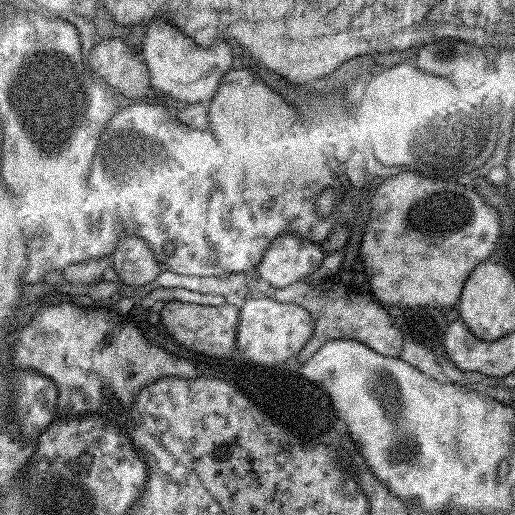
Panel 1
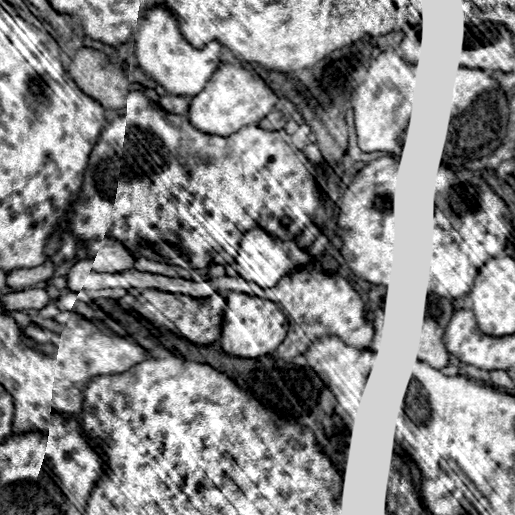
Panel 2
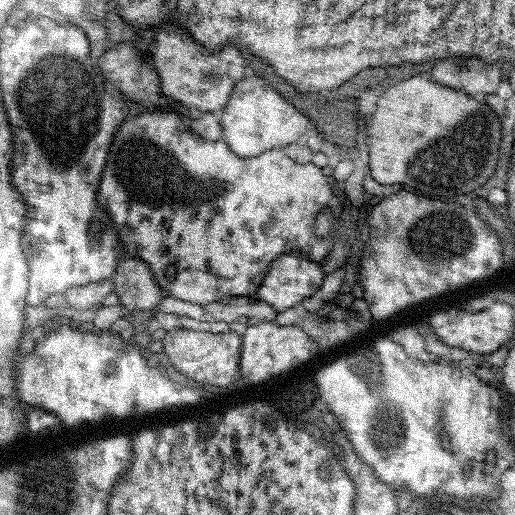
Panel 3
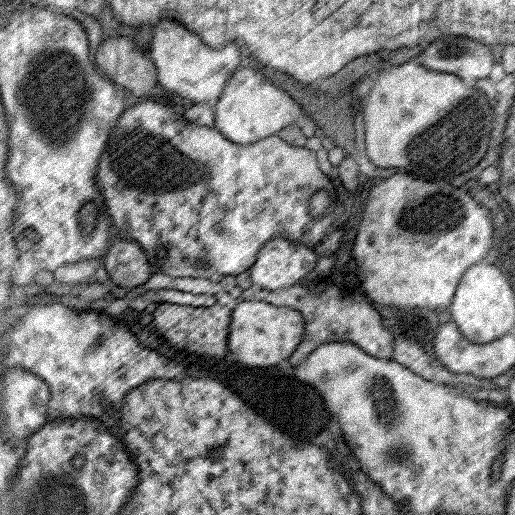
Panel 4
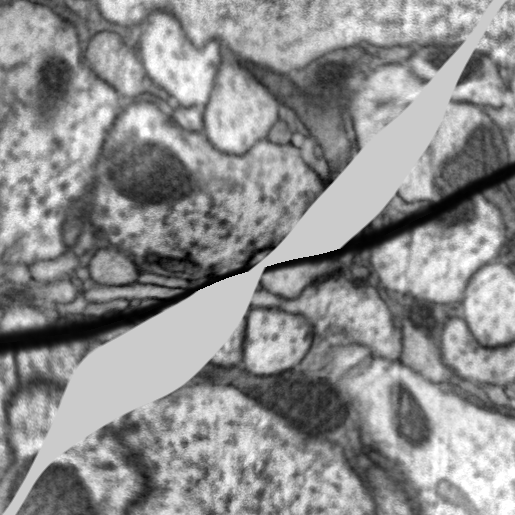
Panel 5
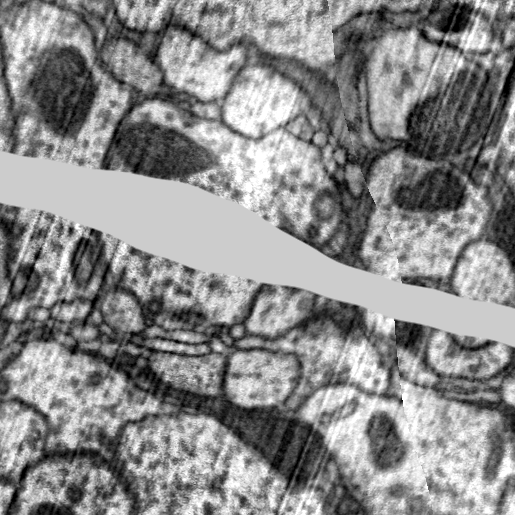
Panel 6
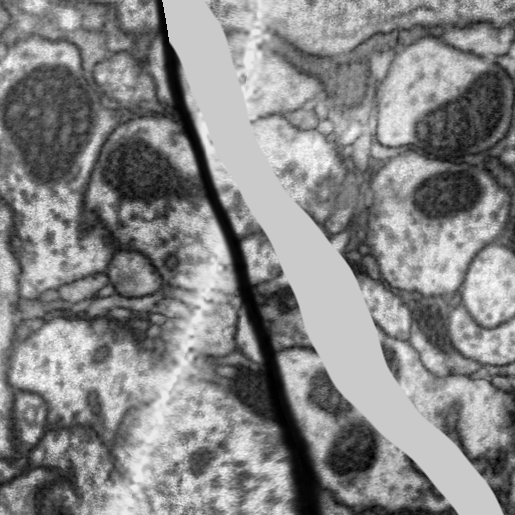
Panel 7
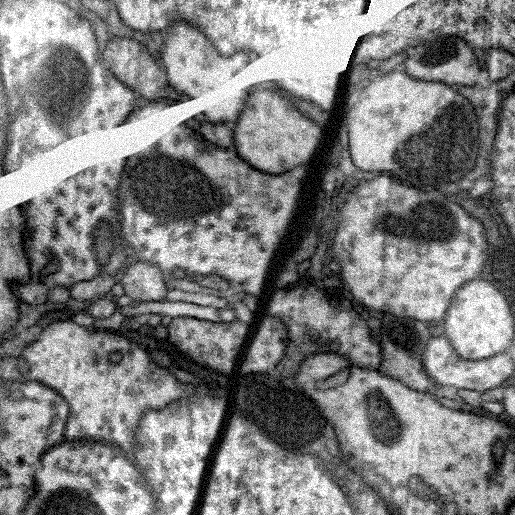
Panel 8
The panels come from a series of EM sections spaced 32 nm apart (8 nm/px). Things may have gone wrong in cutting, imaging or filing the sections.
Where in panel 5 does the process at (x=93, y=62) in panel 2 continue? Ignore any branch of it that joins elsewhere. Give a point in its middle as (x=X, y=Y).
(x=109, y=57)

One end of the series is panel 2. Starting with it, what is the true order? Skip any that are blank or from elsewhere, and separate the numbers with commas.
2, 5, 8, 6, 4, 1, 3, 7

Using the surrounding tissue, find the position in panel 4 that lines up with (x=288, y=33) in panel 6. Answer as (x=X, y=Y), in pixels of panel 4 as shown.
(x=279, y=46)

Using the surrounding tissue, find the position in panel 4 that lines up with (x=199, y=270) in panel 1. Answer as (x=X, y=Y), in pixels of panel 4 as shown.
(x=192, y=272)

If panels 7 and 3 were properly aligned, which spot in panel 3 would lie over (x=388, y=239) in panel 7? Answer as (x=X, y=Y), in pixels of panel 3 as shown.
(x=383, y=282)

